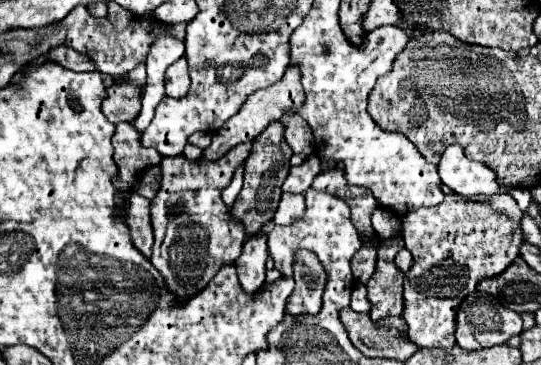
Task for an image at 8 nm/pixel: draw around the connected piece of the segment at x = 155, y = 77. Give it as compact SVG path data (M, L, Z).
M160 36L160 40L150 50L152 52L148 52L148 58L146 58L148 86L142 98L142 112L134 120L138 132L142 132L150 124L154 116L154 106L166 96L164 94L164 72L172 62L184 56L184 44L172 36Z

